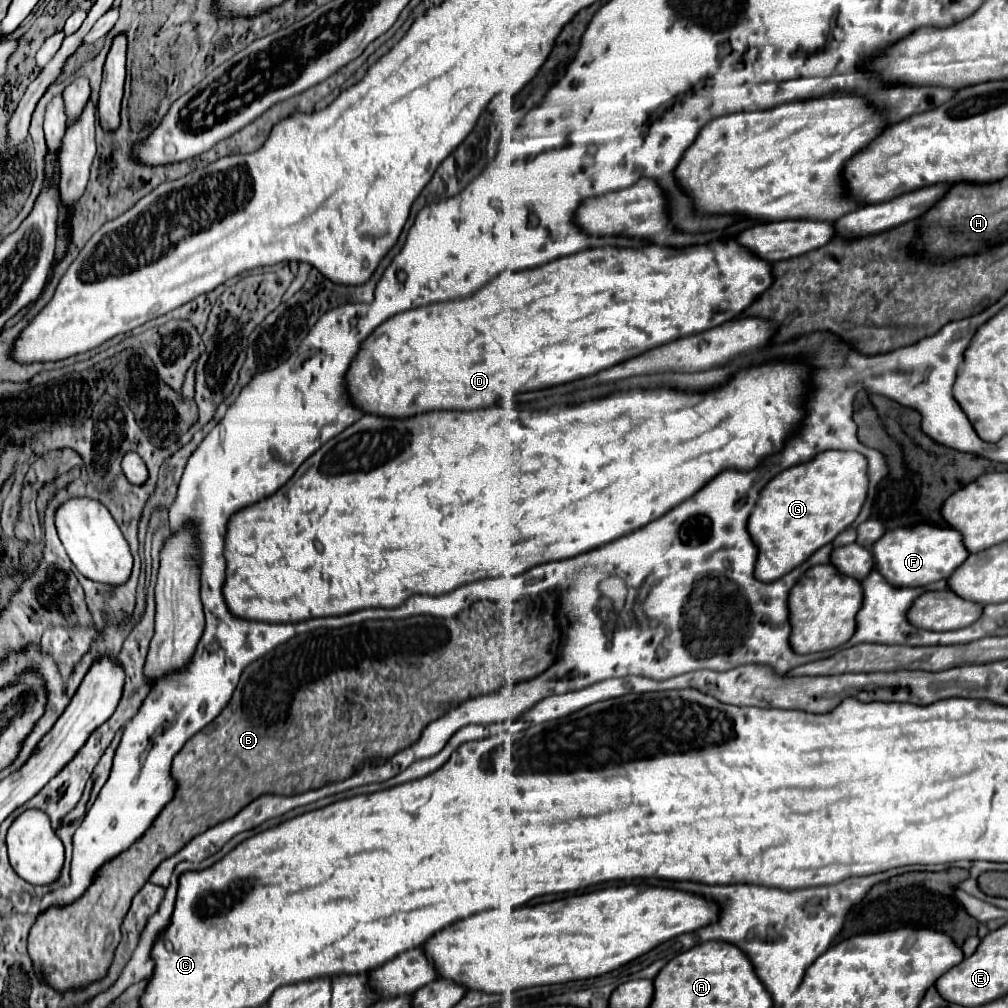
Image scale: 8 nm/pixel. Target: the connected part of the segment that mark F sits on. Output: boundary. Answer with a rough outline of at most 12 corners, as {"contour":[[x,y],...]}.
{"contour":[[890,530],[872,546],[894,586],[950,578],[970,556],[958,530]]}

